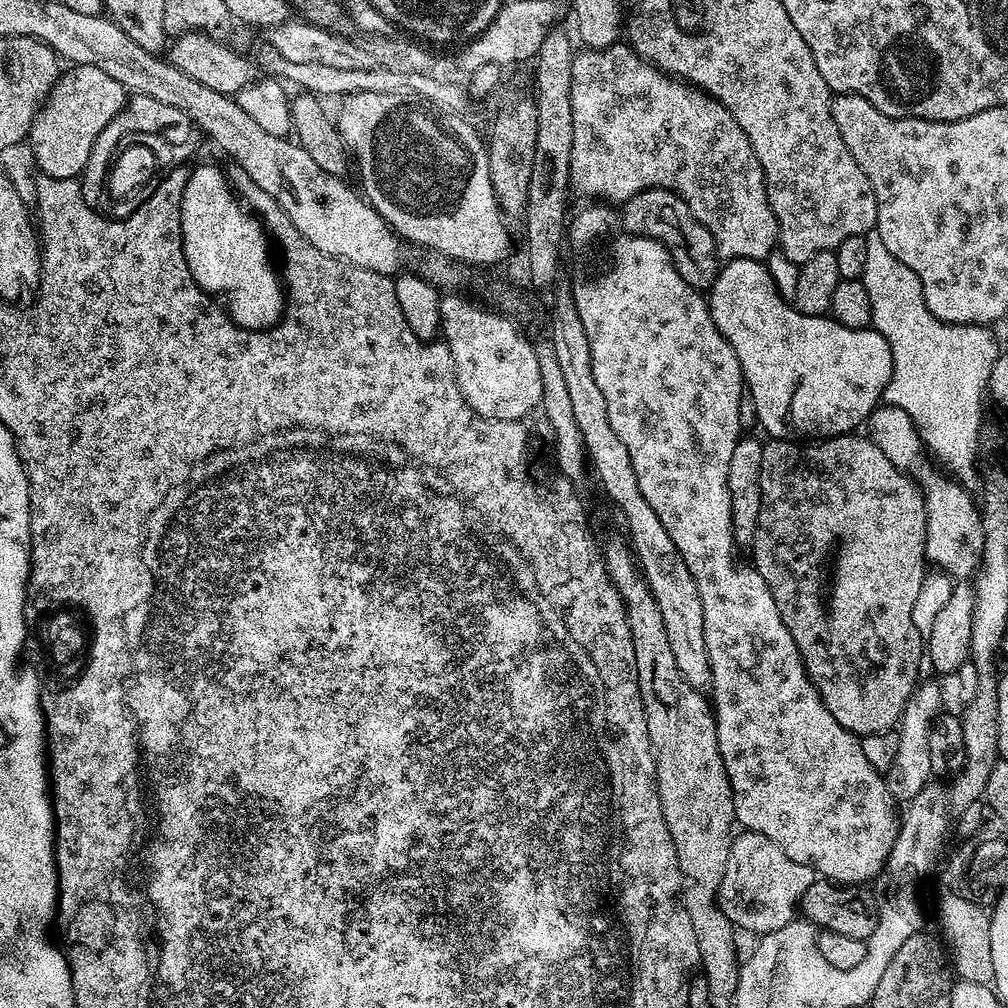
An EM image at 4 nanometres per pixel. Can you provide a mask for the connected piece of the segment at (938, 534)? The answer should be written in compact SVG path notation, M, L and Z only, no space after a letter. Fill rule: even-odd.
M877 407L870 417L870 425L876 433L876 445L886 454L900 472L912 477L924 495L926 506L926 550L927 563L943 570L953 581L971 581L976 575L976 569L982 563L984 549L984 531L982 518L977 501L960 482L951 475L945 474L930 459L924 447L924 440L918 434L910 414L906 410L895 410L887 407Z

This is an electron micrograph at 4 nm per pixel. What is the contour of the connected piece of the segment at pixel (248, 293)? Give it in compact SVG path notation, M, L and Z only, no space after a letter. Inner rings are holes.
M204 164L196 169L193 167L189 171L188 181L182 190L180 229L184 235L184 257L197 286L213 297L225 296L228 299L226 311L240 328L255 332L275 328L284 315L286 289L281 273L272 269L272 260L268 257L270 237L263 223L238 199L226 172L224 176L223 170L212 164Z

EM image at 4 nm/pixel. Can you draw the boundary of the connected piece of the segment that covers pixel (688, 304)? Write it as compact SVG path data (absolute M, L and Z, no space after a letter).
M588 202L585 208L580 208L576 212L576 217L574 215L571 217L570 223L566 228L566 240L569 244L572 243L572 252L576 255L576 265L570 270L570 277L572 281L573 290L573 300L578 308L578 315L582 320L582 325L585 327L586 336L589 339L590 344L590 354L593 358L593 372L594 379L598 382L599 389L602 390L603 397L606 398L607 413L609 414L610 425L618 434L618 437L622 440L623 445L626 446L627 453L630 454L631 465L634 466L635 477L638 478L638 485L642 492L642 496L646 498L647 502L650 502L651 509L658 514L659 521L662 522L663 526L672 539L674 544L678 548L679 554L682 554L682 558L685 559L687 569L694 576L694 583L698 588L698 595L702 602L702 615L705 618L705 642L706 642L706 654L710 654L710 670L712 671L712 682L710 685L710 703L716 713L716 733L718 734L718 750L722 754L722 762L726 766L726 774L730 778L730 790L732 791L732 797L734 798L734 814L736 815L736 824L739 825L741 829L757 832L762 834L766 838L770 838L770 842L774 842L774 846L778 846L778 850L782 850L782 854L786 854L786 858L794 858L794 862L799 864L808 864L812 868L815 868L817 873L823 879L838 884L841 886L864 886L869 882L867 880L872 880L876 875L883 873L885 871L888 856L891 854L891 848L894 846L895 839L898 838L901 817L898 815L898 801L893 798L888 789L887 779L878 770L874 770L874 766L870 766L870 761L866 759L866 753L862 750L860 745L860 737L855 736L850 730L846 730L846 726L842 726L834 718L834 714L830 714L830 710L826 710L826 706L822 702L822 698L818 694L818 690L812 685L812 679L806 674L804 669L804 663L802 658L798 654L798 646L794 646L794 638L790 638L790 630L786 630L786 622L782 622L782 618L778 614L778 605L774 602L774 594L770 594L770 586L766 586L766 581L763 580L762 574L758 574L758 570L751 563L742 561L736 557L738 553L738 547L735 542L735 536L732 533L731 524L731 502L730 502L730 492L727 490L727 474L729 473L729 463L730 458L733 457L734 446L739 442L742 437L742 429L740 426L740 419L738 418L738 406L740 405L740 395L745 392L744 387L744 375L740 369L740 363L738 362L738 354L734 354L734 350L730 346L730 342L726 342L726 338L718 332L718 326L714 326L714 318L710 314L708 309L708 301L697 289L689 286L689 284L684 281L682 274L678 274L678 270L674 266L674 262L670 258L670 254L665 250L665 248L659 244L656 240L651 240L645 236L634 236L630 232L625 232L623 230L618 230L618 216L615 211L607 203L604 202Z

